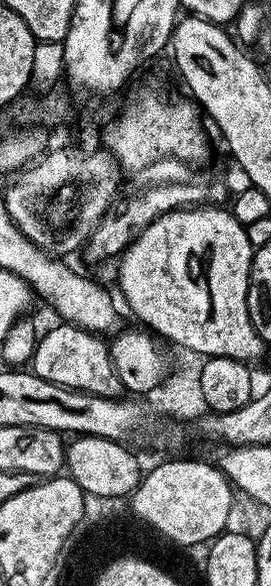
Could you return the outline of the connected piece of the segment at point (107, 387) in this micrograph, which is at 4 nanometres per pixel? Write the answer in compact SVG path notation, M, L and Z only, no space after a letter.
M63 322L57 323L57 328L52 328L48 333L39 337L36 353L30 361L31 371L35 372L38 378L46 378L46 382L61 384L67 388L78 388L82 392L89 392L95 396L111 396L113 398L121 395L120 379L112 365L112 359L108 353L108 344L105 343L97 333L87 332L76 328L73 324Z

